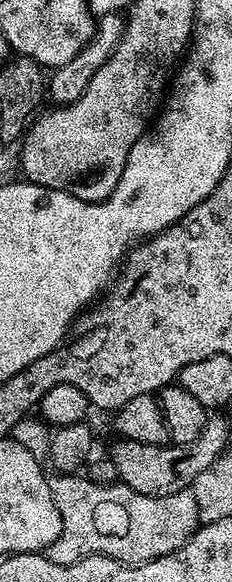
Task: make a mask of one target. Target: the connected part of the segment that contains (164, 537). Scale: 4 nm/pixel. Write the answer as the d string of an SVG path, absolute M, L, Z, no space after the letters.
M57 473L49 477L48 483L54 496L54 504L58 504L58 512L62 516L62 532L58 540L54 540L54 544L50 544L46 551L46 556L54 564L69 566L93 554L104 554L107 558L113 558L115 562L125 564L152 562L155 558L166 556L186 545L188 539L201 525L198 506L195 504L191 489L165 498L151 498L145 494L136 494L123 484L100 486L85 476L76 474Z

